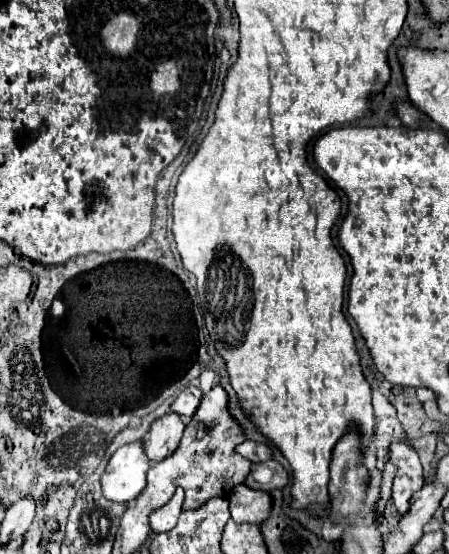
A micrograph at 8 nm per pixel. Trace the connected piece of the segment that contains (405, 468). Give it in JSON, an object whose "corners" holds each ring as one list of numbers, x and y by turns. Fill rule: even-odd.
{"corners":[[394,443,392,445,392,463,398,467,396,477,392,481,392,499,401,515,408,512,410,497,424,485,422,465,416,451,410,445]]}

